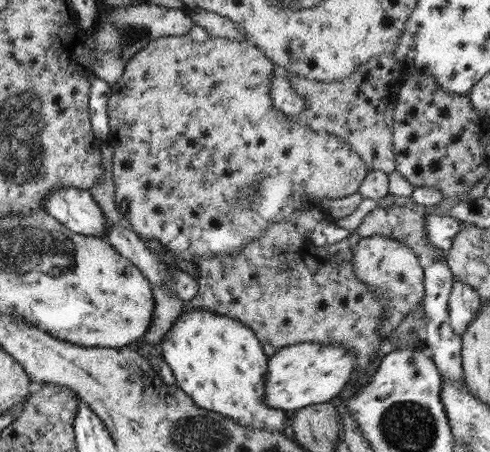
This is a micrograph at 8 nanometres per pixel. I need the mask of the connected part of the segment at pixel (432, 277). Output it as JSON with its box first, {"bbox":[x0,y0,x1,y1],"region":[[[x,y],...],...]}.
{"bbox":[422,261,463,382],"region":[[[442,261],[431,263],[422,271],[424,288],[423,310],[427,314],[427,323],[422,334],[425,342],[427,342],[425,352],[431,358],[431,362],[435,364],[437,370],[440,371],[440,376],[445,376],[445,378],[455,380],[455,382],[461,382],[463,373],[460,363],[460,338],[449,327],[446,305],[454,278],[449,267]]]}

